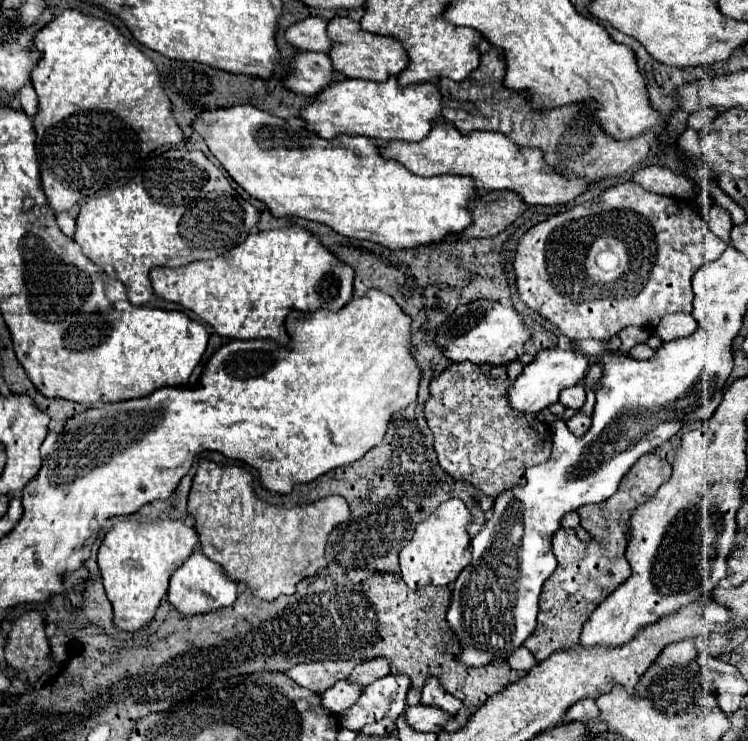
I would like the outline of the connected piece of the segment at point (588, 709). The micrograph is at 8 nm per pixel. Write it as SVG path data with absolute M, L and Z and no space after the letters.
M583 700L583 702L577 702L571 710L567 710L567 714L563 718L563 724L569 724L569 722L587 724L589 720L593 720L597 716L599 716L599 710L595 706L595 700Z

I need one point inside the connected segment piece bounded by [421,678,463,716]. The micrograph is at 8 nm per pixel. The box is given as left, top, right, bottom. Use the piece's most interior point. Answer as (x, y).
(433, 695)

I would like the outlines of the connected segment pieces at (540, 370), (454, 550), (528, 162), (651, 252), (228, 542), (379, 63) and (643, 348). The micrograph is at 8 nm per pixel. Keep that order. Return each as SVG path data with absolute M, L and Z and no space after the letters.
M547 348L541 350L535 360L521 372L521 376L515 380L515 384L509 390L509 402L515 406L515 410L531 410L539 412L547 408L549 404L555 404L559 398L559 392L563 388L575 386L583 380L585 372L589 370L589 358L583 352L575 350L561 350L561 348Z
M451 498L421 524L417 524L413 538L407 542L407 546L399 552L399 566L401 566L401 578L409 588L421 588L427 584L433 586L447 586L453 582L459 572L471 562L469 542L471 536L467 532L467 524L471 522L471 512L459 498Z
M443 122L443 126L435 126L423 142L377 142L381 146L381 154L385 158L403 162L413 174L419 176L471 176L475 178L477 190L515 190L527 204L567 204L573 202L577 196L585 194L591 182L585 176L567 178L557 174L547 166L545 154L539 148L529 146L515 146L509 136L501 132L471 132L463 136L455 126Z
M625 182L605 190L597 200L573 206L533 226L521 236L513 266L521 300L555 324L561 334L607 340L627 326L655 330L665 314L691 312L691 276L725 250L727 242L711 232L705 216L689 200L653 194L637 182Z
M201 460L189 492L189 514L195 518L195 530L199 534L203 554L221 564L229 578L245 582L255 596L275 600L281 594L293 594L299 580L317 574L317 570L327 564L323 556L327 538L337 524L349 518L349 504L343 496L327 496L317 502L303 504L303 508L275 506L257 498L253 490L253 476L245 468L219 466L211 460Z
M333 18L329 22L329 32L327 32L333 40L333 48L331 48L331 60L337 72L343 72L349 78L361 78L361 80L375 80L375 82L383 82L389 76L397 76L401 74L407 66L409 66L409 56L407 50L403 48L403 44L393 38L393 36L379 36L379 34L371 34L365 32L359 22L351 20L351 18Z
M637 344L635 348L631 348L629 354L635 360L651 360L655 356L655 350L651 350L647 344Z

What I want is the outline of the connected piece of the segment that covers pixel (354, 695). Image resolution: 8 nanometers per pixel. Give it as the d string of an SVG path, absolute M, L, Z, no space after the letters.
M347 680L337 682L333 688L325 690L319 698L321 698L321 706L329 712L341 714L343 710L347 710L351 704L355 704L355 700L359 698L363 686L355 686Z

